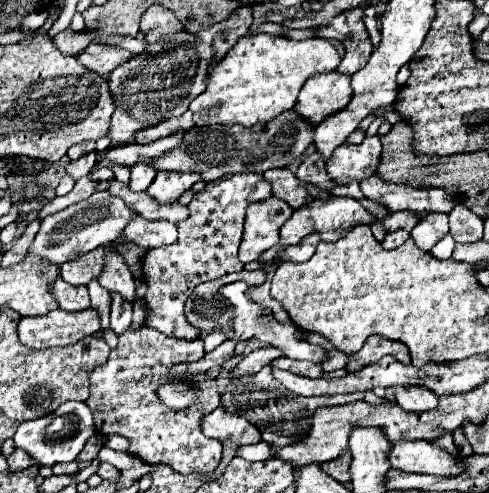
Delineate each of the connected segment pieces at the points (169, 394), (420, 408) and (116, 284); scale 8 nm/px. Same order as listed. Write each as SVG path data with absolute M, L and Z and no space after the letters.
M163 384L159 386L159 392L157 392L159 400L169 406L169 408L175 408L175 410L183 410L183 408L189 408L197 398L199 398L199 390L195 390L195 386L191 384Z
M395 386L395 402L407 412L429 412L437 406L437 396L429 388Z
M107 248L103 260L105 260L103 272L97 278L99 284L111 292L119 292L125 300L133 300L135 298L135 280L131 276L131 270L125 264L123 256L117 250Z

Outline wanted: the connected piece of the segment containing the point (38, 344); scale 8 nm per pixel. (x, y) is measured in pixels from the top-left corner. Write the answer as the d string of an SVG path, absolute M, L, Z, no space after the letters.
M61 308L47 316L21 318L17 324L19 340L35 350L51 346L67 346L99 330L99 312L87 308L83 312L63 312Z

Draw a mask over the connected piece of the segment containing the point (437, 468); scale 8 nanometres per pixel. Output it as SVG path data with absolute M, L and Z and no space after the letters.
M427 440L399 442L391 444L389 464L403 472L421 472L435 476L451 476L459 474L459 458L451 458L445 450L429 444Z

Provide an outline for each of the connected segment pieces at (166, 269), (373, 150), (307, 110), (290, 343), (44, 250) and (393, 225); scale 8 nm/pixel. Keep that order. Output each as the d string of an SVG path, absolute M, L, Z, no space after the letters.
M243 172L243 174L227 174L215 182L207 182L207 188L203 192L197 194L197 198L193 198L187 208L189 208L189 218L181 222L179 228L179 238L169 244L169 246L161 246L161 248L153 248L145 254L143 258L143 280L147 284L147 294L145 294L145 326L147 328L155 328L167 336L175 336L179 340L197 340L201 338L201 332L191 326L187 322L185 316L185 300L189 298L189 294L193 292L193 288L197 284L203 284L207 280L215 280L221 278L225 274L231 272L239 272L243 270L243 264L237 258L237 248L241 242L241 234L243 234L243 216L245 210L251 202L261 202L267 200L271 196L271 184L253 172Z
M379 134L365 138L361 144L343 144L335 148L331 160L327 160L327 174L335 184L347 184L351 180L363 180L375 174L381 158Z
M339 70L325 72L311 76L311 80L303 84L295 110L299 116L311 120L311 124L319 124L325 116L343 110L351 100L351 94L349 74L341 74Z
M233 282L233 284L225 284L221 288L221 294L235 306L235 318L233 318L233 330L235 330L235 338L239 340L251 340L251 338L257 338L265 344L271 344L275 348L279 348L285 356L289 358L299 358L299 360L309 360L309 362L323 362L325 356L327 356L327 350L317 346L317 344L309 344L307 340L299 340L295 336L297 328L293 324L281 324L277 322L275 318L269 316L269 312L263 312L263 306L251 302L245 292L247 292L247 284L245 282Z
M95 192L87 200L69 206L57 214L47 216L41 222L41 228L33 240L33 244L27 250L27 256L43 256L49 260L49 264L61 266L65 262L71 262L79 258L81 254L91 252L93 248L99 248L103 244L111 244L117 236L123 234L125 224L135 216L135 212L121 200L111 196L109 192Z
M395 212L391 214L389 218L385 218L385 230L397 230L397 228L403 228L407 232L411 232L417 224L417 218L413 218L409 212Z

